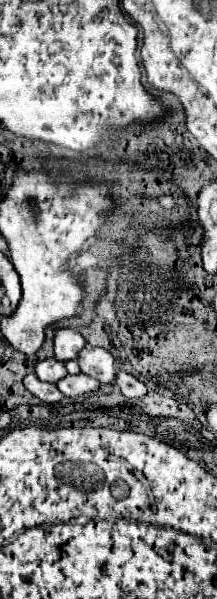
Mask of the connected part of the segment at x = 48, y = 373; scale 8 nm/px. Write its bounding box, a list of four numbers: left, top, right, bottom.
[35,357,67,383]

